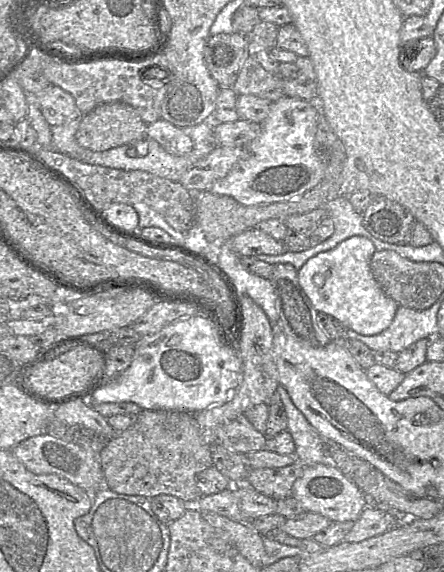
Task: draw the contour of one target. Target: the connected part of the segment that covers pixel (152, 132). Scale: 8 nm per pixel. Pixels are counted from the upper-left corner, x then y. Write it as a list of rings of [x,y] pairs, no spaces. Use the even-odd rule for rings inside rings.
[[[161,118],[147,125],[146,137],[156,140],[172,155],[184,156],[193,149],[191,138],[183,133],[182,128]]]

